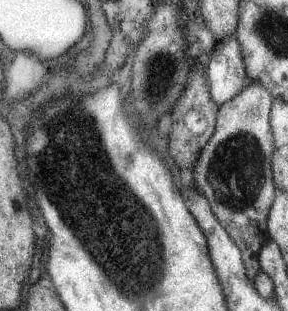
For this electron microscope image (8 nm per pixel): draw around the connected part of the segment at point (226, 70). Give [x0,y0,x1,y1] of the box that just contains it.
[206,36,248,108]

